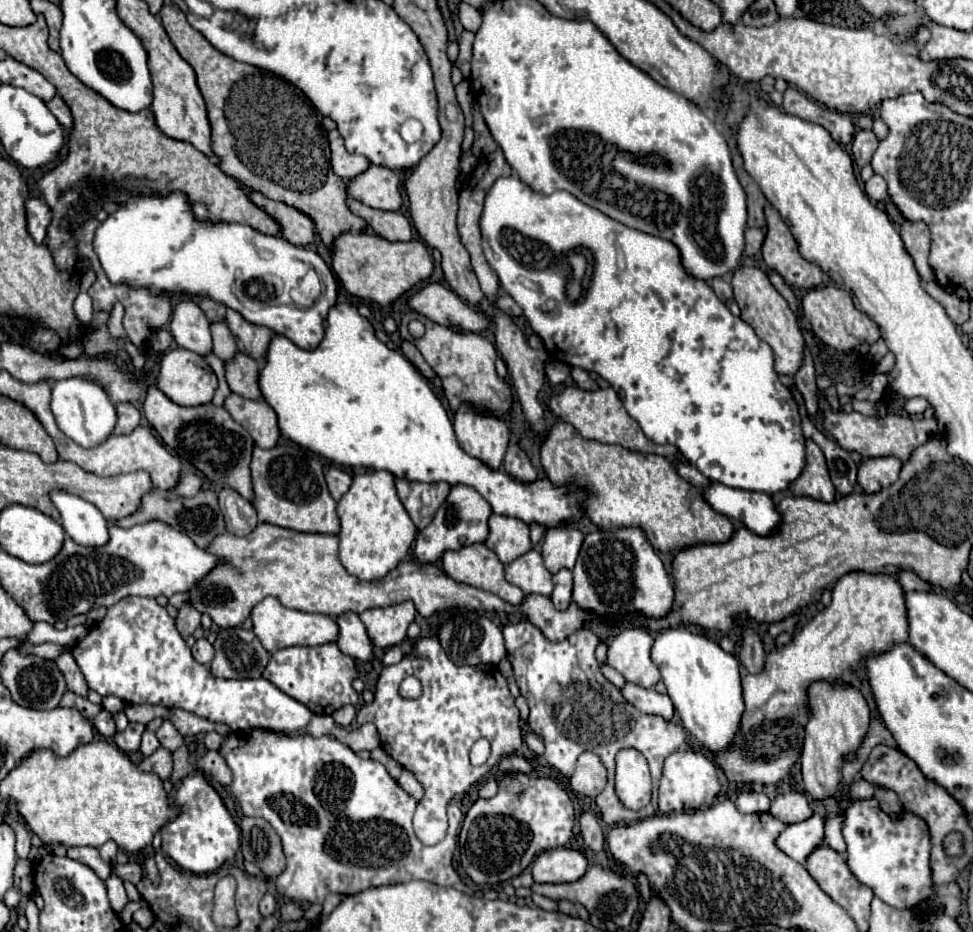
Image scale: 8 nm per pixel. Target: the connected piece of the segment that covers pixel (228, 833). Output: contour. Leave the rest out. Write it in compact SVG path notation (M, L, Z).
M201 772L185 776L173 796L179 814L161 828L163 852L167 852L183 870L195 874L215 872L223 862L233 860L239 850L239 826L227 810L219 792L205 780Z

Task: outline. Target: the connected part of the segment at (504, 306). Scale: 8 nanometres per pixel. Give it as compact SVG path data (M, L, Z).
M507 294L507 296L499 296L499 298L497 298L497 306L499 306L503 312L507 312L507 314L511 312L511 316L513 316L513 318L521 314L519 304L517 304L509 294Z

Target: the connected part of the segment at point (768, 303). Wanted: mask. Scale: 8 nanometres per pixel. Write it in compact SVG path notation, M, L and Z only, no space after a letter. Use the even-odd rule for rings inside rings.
M741 266L733 272L733 298L741 308L741 318L745 322L749 322L753 326L753 330L757 332L757 336L761 340L765 340L771 348L773 348L773 356L775 356L775 370L779 374L789 374L793 376L797 372L797 368L801 366L801 354L803 354L803 332L797 324L795 314L791 312L787 300L773 288L773 284L769 282L767 274L757 268L757 266Z

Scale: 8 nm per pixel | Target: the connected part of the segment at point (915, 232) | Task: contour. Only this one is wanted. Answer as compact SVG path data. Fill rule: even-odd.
M907 220L907 222L901 224L899 234L901 234L901 240L903 240L907 252L915 260L915 268L917 268L921 280L925 280L925 282L935 280L933 270L931 270L931 266L927 262L927 258L929 258L929 242L931 242L927 224L925 222L909 222Z

